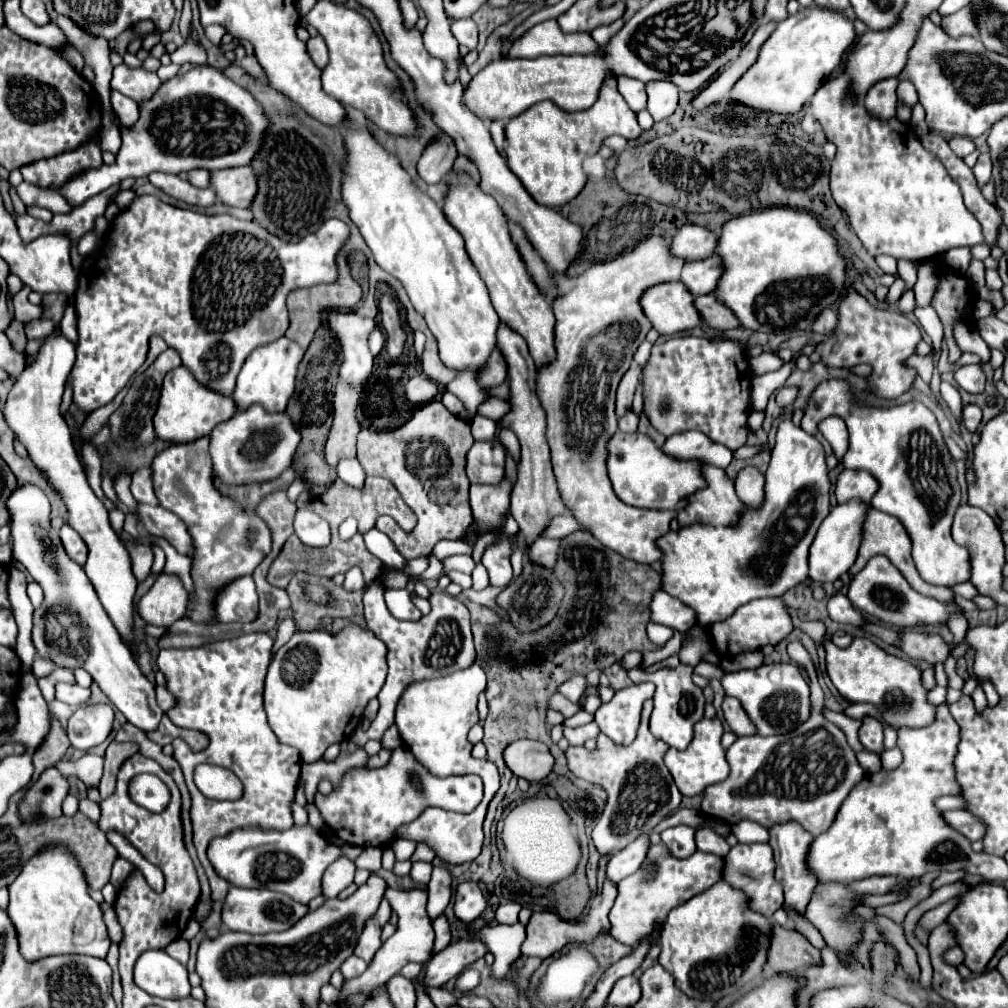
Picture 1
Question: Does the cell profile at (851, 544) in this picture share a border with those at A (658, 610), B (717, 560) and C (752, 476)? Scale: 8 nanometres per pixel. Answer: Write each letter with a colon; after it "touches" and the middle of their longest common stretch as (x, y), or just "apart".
A: apart
B: touches (812, 542)
C: apart

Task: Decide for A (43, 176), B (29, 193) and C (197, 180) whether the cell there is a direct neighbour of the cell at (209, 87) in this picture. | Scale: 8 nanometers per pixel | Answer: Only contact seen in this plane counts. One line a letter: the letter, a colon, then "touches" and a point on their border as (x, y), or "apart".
A: touches (76, 174)
B: touches (62, 195)
C: touches (194, 168)

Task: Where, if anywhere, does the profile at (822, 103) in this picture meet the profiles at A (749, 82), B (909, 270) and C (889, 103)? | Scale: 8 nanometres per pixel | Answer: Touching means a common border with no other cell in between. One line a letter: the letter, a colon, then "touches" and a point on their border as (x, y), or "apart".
A: touches (819, 87)
B: touches (906, 259)
C: touches (874, 116)

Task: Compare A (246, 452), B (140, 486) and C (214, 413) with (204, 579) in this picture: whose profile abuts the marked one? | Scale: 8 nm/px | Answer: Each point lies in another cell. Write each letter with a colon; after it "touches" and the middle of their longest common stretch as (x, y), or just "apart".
A: touches (211, 462)
B: touches (152, 486)
C: touches (191, 441)

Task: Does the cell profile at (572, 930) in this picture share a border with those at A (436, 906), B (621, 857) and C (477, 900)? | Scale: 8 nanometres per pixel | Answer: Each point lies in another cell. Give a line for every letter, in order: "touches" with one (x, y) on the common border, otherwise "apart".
A: apart
B: touches (612, 882)
C: apart

